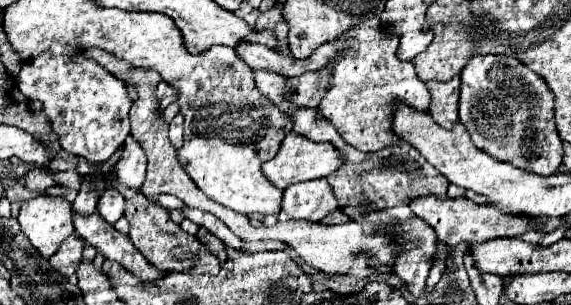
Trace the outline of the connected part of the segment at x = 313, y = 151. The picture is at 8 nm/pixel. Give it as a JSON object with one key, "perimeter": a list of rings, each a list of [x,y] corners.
{"perimeter":[[[293,132],[287,134],[287,138],[283,138],[275,158],[263,162],[263,174],[267,176],[267,180],[271,184],[275,184],[275,188],[285,190],[287,186],[295,184],[295,182],[305,182],[305,180],[315,180],[315,178],[325,178],[331,172],[335,172],[341,166],[341,156],[339,152],[327,142],[327,144],[319,144],[319,142],[311,142],[303,136],[297,136]]]}

